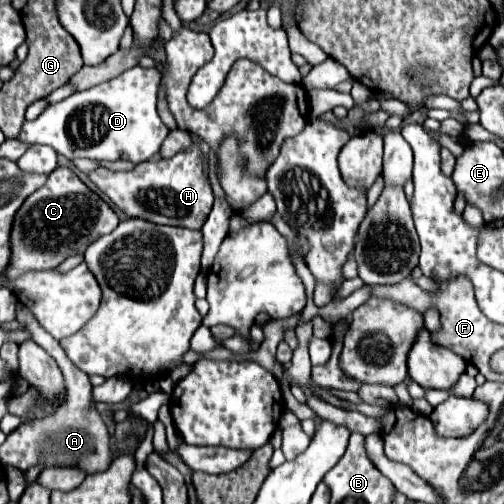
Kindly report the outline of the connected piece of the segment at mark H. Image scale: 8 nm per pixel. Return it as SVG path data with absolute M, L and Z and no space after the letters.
M193 146L187 152L179 152L169 160L161 158L161 160L149 160L137 164L131 172L113 172L107 168L99 168L91 172L89 178L127 216L145 218L155 224L201 230L213 206L213 192L207 182L207 170L203 166L197 146Z

